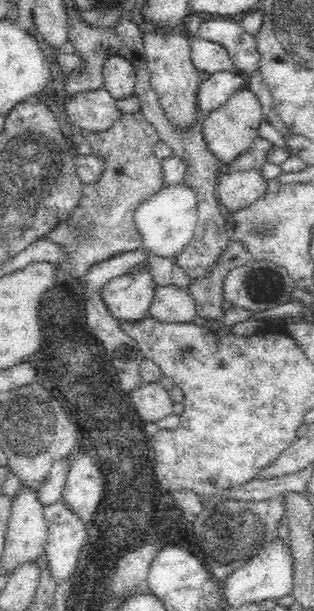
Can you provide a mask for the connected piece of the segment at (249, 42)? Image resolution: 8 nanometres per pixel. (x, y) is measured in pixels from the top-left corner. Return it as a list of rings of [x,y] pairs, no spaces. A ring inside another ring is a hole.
[[[204,20],[193,35],[226,47],[230,56],[234,58],[236,69],[244,69],[250,73],[259,65],[259,51],[255,36],[246,32],[238,21]]]

